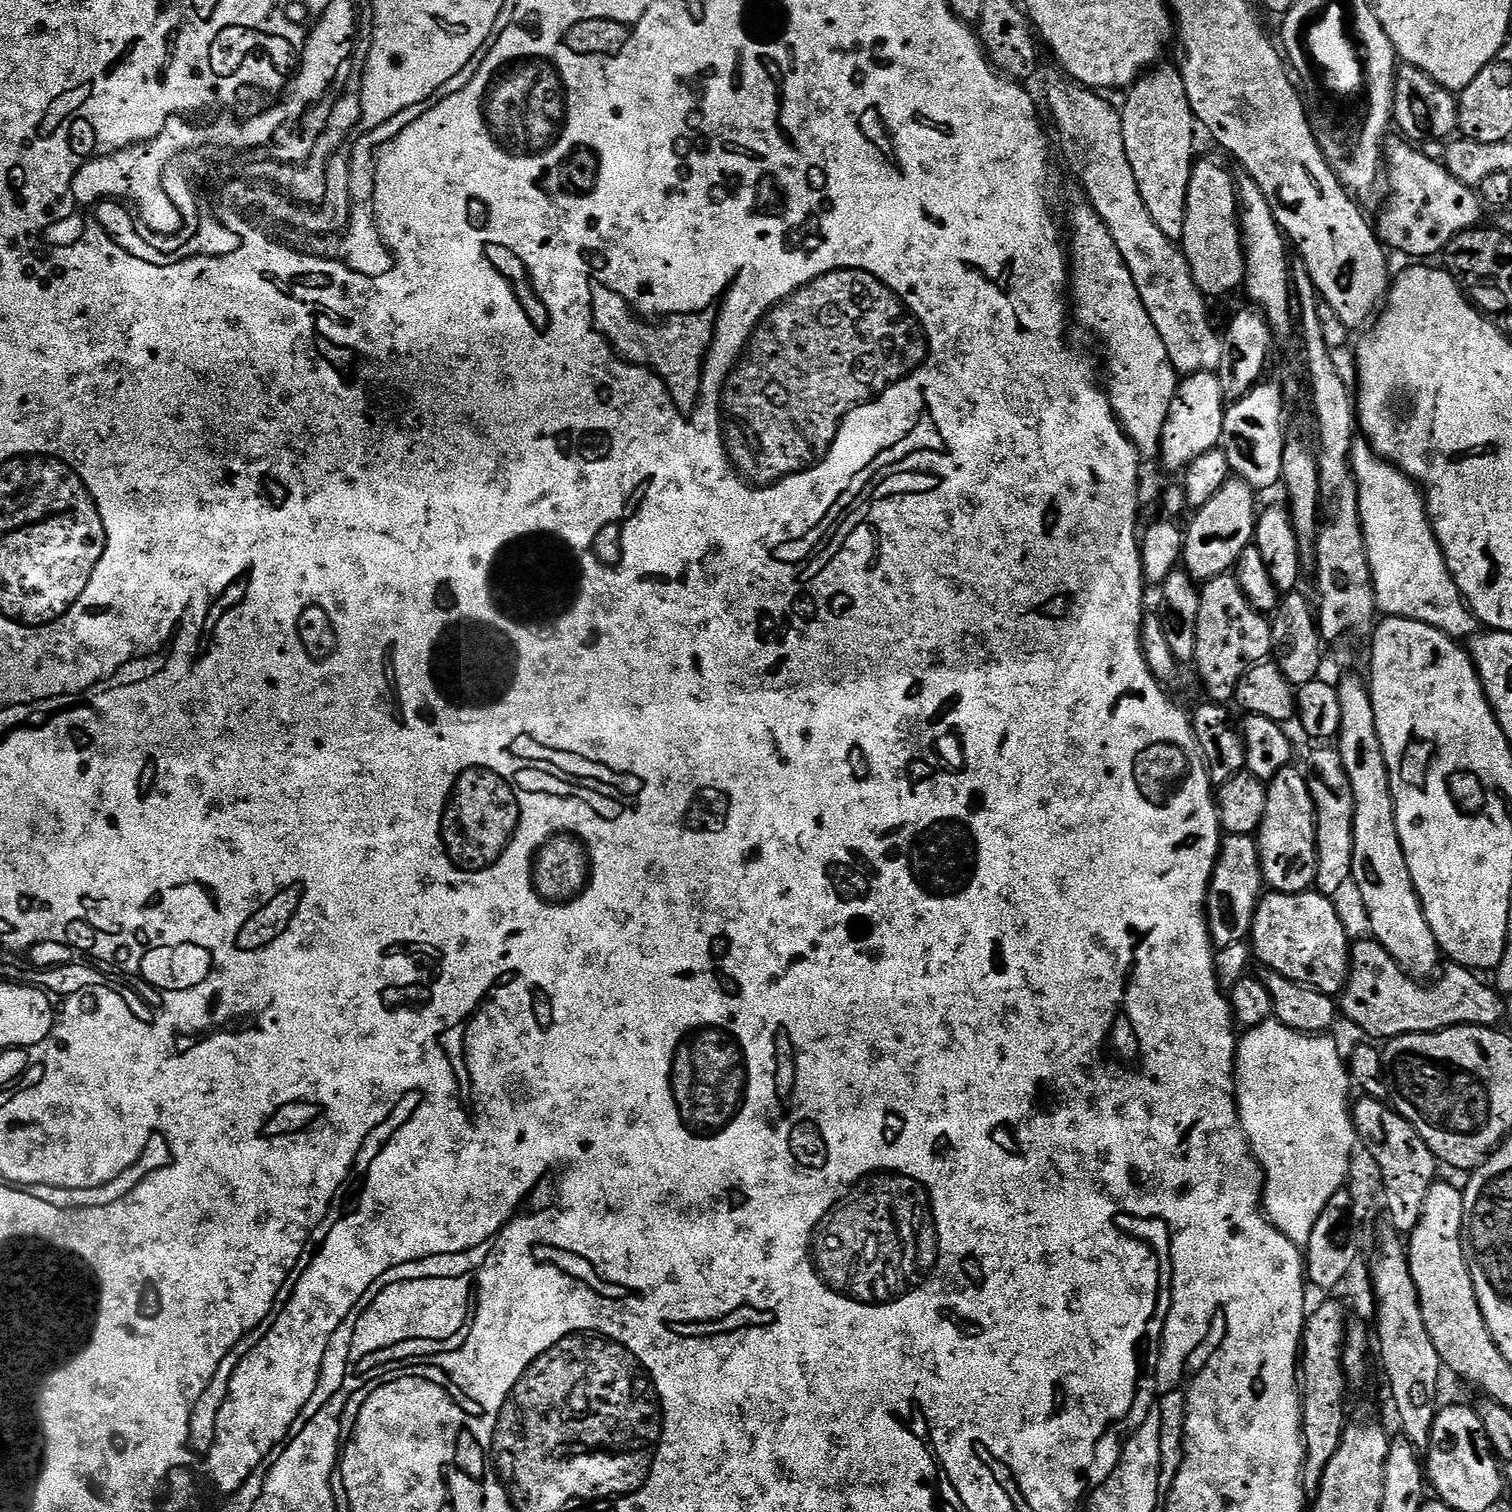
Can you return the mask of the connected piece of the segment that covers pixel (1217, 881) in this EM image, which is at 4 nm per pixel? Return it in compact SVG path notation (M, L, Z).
M1225 835L1222 840L1220 857L1216 860L1216 868L1212 872L1211 891L1214 898L1209 899L1206 905L1208 913L1208 930L1212 934L1212 943L1217 949L1225 948L1231 944L1238 944L1249 939L1254 922L1256 907L1265 891L1264 875L1260 869L1260 845L1252 836Z

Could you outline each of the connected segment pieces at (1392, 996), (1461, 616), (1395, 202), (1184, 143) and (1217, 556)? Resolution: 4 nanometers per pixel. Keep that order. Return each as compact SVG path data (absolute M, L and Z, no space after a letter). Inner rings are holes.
M1375 938L1367 939L1351 945L1348 983L1342 993L1343 1015L1357 1023L1367 1037L1384 1042L1396 1036L1437 1032L1463 1024L1483 1028L1499 1025L1504 1016L1505 997L1491 983L1483 984L1473 969L1449 963L1444 977L1433 988L1427 988L1424 985L1427 983L1409 976L1394 962L1392 955Z
M1362 438L1352 441L1352 473L1356 479L1358 510L1377 609L1385 617L1401 616L1407 620L1417 620L1426 626L1437 628L1439 632L1445 632L1457 642L1467 641L1477 631L1478 621L1472 615L1467 600L1458 590L1446 566L1446 558L1436 532L1432 529L1432 522L1428 518L1428 506L1424 503L1424 494L1420 491L1419 484L1411 480L1401 468L1394 467L1387 460L1381 460Z
M1389 139L1382 152L1392 194L1388 198L1388 212L1381 214L1380 221L1375 221L1376 235L1393 253L1416 256L1412 258L1428 258L1424 256L1436 256L1439 252L1441 255L1459 232L1481 223L1481 198L1476 188L1458 182L1439 159L1431 160L1407 139L1395 139Z
M1161 62L1145 72L1127 89L1125 96L1128 97L1119 109L1122 118L1122 138L1126 138L1126 158L1130 158L1138 190L1142 194L1142 202L1146 202L1150 218L1154 218L1158 230L1162 230L1166 238L1177 242L1183 241L1186 230L1186 194L1194 163L1192 147L1196 144L1196 132L1198 133L1198 121L1192 112L1190 98L1186 98L1186 82L1182 82L1182 74L1175 63Z
M1230 478L1220 487L1218 494L1206 502L1206 506L1195 509L1192 521L1184 532L1183 571L1193 580L1203 582L1213 580L1215 576L1223 576L1235 569L1242 550L1253 543L1256 534L1258 507L1257 493L1245 480Z

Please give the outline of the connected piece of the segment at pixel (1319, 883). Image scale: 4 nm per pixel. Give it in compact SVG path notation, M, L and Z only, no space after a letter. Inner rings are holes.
M1316 746L1308 756L1312 772L1308 776L1310 794L1316 807L1316 883L1315 891L1329 898L1349 887L1354 866L1354 790L1342 766L1339 747Z

